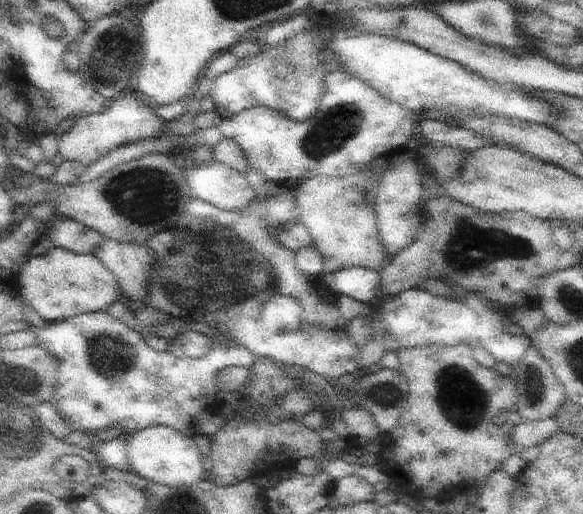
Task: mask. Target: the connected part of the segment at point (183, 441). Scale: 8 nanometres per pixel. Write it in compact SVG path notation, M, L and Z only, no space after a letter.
M165 425L145 427L126 437L126 456L132 470L147 481L178 487L191 486L203 479L206 458L199 451L197 438Z

